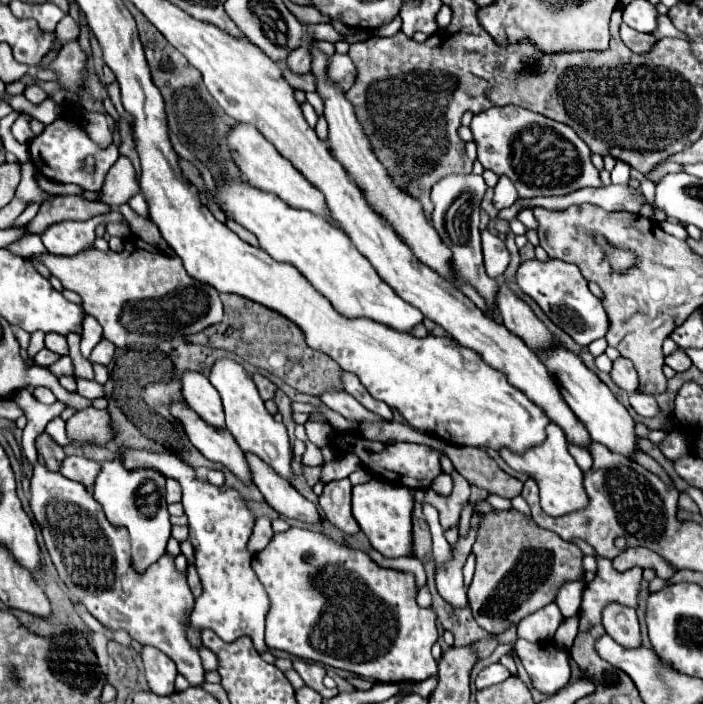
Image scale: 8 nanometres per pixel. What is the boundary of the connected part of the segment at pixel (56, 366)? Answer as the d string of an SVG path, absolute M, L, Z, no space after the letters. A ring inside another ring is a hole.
M62 356L58 362L54 362L52 366L50 366L50 372L54 374L54 376L72 376L74 374L74 364L72 364L72 358L70 356Z

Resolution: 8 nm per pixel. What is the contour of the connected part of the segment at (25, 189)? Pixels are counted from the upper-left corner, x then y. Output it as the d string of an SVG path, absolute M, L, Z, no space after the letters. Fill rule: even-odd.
M30 162L30 164L24 164L24 166L28 166L28 172L22 172L22 180L20 180L18 188L16 188L14 198L24 200L24 202L30 202L30 200L44 202L46 198L50 198L48 192L42 192L42 190L38 188L38 184L36 184L36 180L34 180L34 170L36 170L36 168L32 166L32 162Z

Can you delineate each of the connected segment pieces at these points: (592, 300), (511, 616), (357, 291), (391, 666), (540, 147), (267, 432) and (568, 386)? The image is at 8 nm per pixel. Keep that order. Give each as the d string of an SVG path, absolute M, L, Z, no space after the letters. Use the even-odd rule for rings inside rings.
M538 258L526 260L520 264L520 268L516 272L516 284L576 344L588 346L592 340L604 338L606 328L608 328L608 316L606 316L600 300L588 290L588 282L584 280L584 276L580 274L580 270L574 264L562 262L558 258L548 258L546 262L542 262Z
M492 510L480 516L478 536L472 546L476 556L474 580L468 588L468 602L476 622L490 634L502 634L546 604L556 600L562 584L582 580L582 550L564 542L558 534L540 528L530 516L518 510Z
M226 180L226 184L218 188L218 198L230 218L256 234L262 250L278 262L290 262L296 266L298 272L330 300L338 314L346 318L370 318L398 332L410 332L418 322L422 322L422 312L406 304L356 250L352 240L334 224L312 212L290 208L278 196L258 190L248 182Z
M290 528L282 534L274 534L270 544L258 552L252 560L252 568L258 576L258 580L262 582L268 598L270 598L270 610L266 614L266 644L268 648L276 648L276 650L284 650L290 652L298 658L306 658L306 660L314 660L314 662L322 662L334 668L342 668L348 670L352 674L358 674L362 678L372 678L376 682L422 682L430 676L434 676L438 672L438 664L430 654L432 644L438 640L438 630L436 630L436 616L432 612L432 608L420 608L416 604L416 584L414 584L414 576L408 572L398 572L398 570L390 570L390 568L382 568L378 566L370 556L366 556L366 552L362 550L354 550L354 548L346 548L346 546L338 546L336 542L328 540L326 536L312 532L312 530L304 530L304 528Z
M494 106L474 114L470 122L472 138L478 148L478 160L494 174L506 174L518 196L560 196L578 188L598 188L600 176L590 162L590 148L566 124L550 120L538 112L520 106Z
M218 360L212 366L210 372L210 382L212 386L218 390L222 404L224 404L224 412L226 412L226 428L228 432L236 438L238 446L244 452L256 454L264 464L268 464L270 468L274 468L282 478L286 478L288 482L294 480L294 470L292 470L292 448L290 448L290 440L288 440L288 432L284 424L278 424L264 408L264 400L260 398L252 378L244 372L244 368L234 362L234 360Z
M558 346L552 352L540 354L540 356L544 356L544 364L550 370L550 374L556 378L564 400L570 404L572 412L582 418L594 442L604 444L612 452L622 454L626 458L632 458L636 452L640 452L638 436L636 436L636 420L630 416L624 404L618 402L612 390L604 382L600 382L600 378L594 372L590 372L576 354Z

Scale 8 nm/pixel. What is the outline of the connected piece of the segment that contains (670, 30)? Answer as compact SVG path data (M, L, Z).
M660 14L658 16L658 24L656 24L656 30L654 30L654 36L656 38L664 38L664 36L682 38L682 34L672 26L672 22L670 22L670 18L666 14Z

